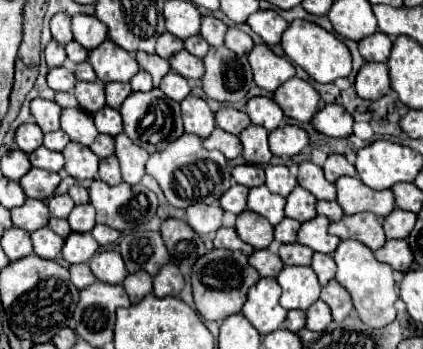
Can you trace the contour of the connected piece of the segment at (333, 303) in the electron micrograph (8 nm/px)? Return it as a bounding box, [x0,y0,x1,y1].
[320,280,352,322]

